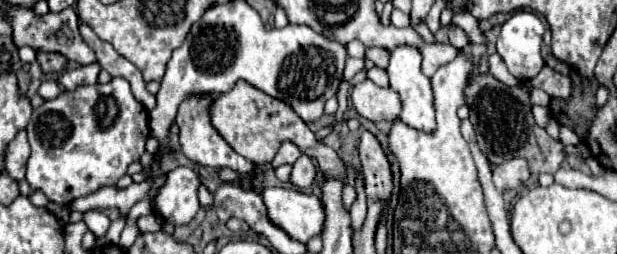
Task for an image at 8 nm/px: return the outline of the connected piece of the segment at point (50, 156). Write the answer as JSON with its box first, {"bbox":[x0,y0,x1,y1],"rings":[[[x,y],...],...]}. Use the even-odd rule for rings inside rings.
{"bbox":[26,78,150,204],"rings":[[[112,78],[108,84],[64,90],[58,98],[46,100],[40,108],[34,110],[26,132],[32,146],[26,180],[32,190],[42,190],[46,198],[56,204],[70,204],[72,200],[88,196],[104,186],[114,186],[116,180],[126,174],[128,166],[140,160],[146,150],[144,144],[150,136],[148,112],[140,102],[136,102],[130,84],[124,78]]]}

